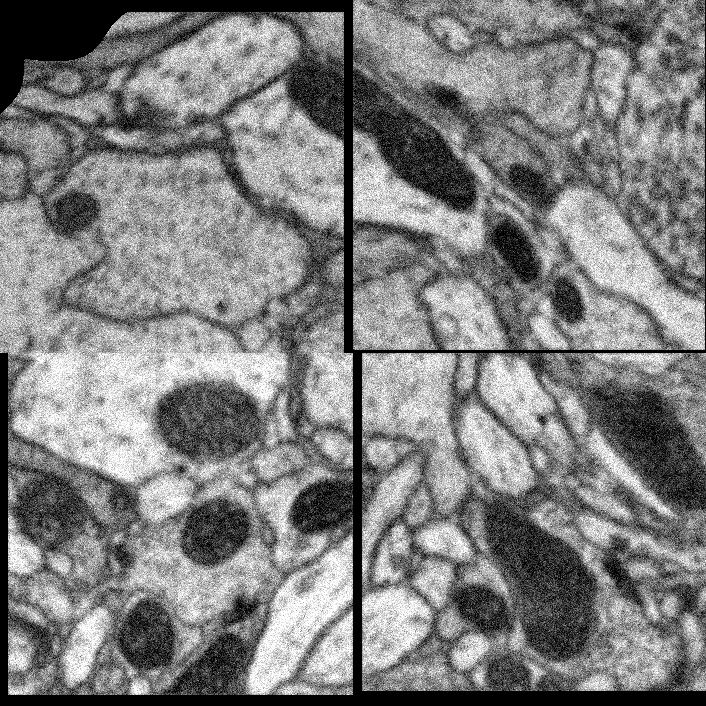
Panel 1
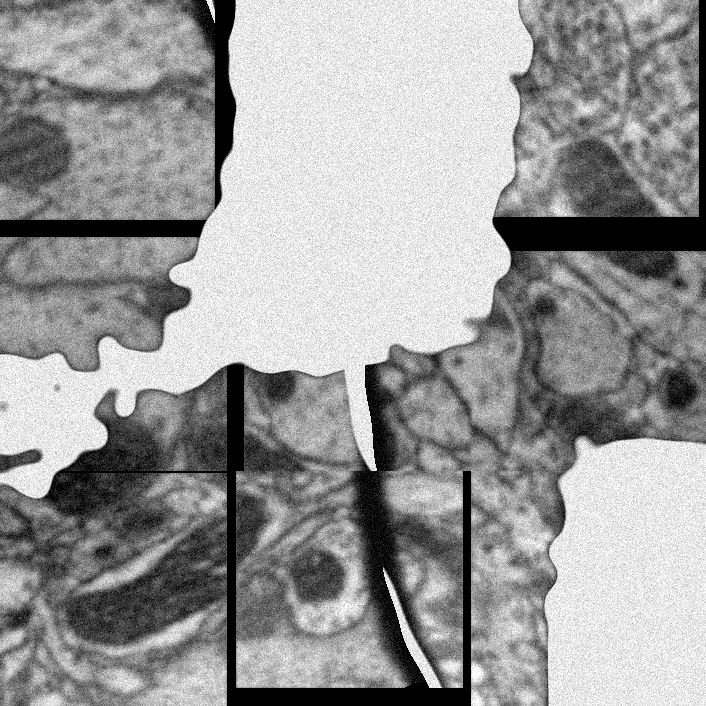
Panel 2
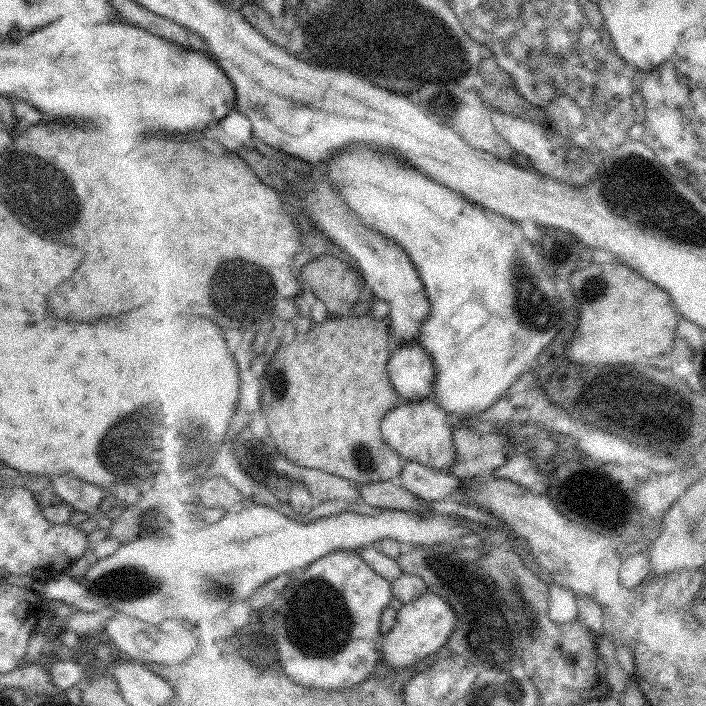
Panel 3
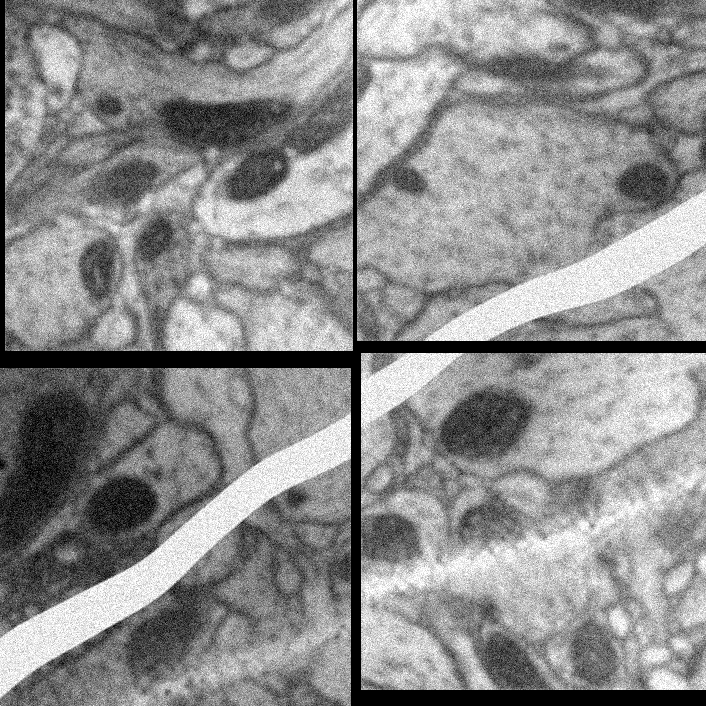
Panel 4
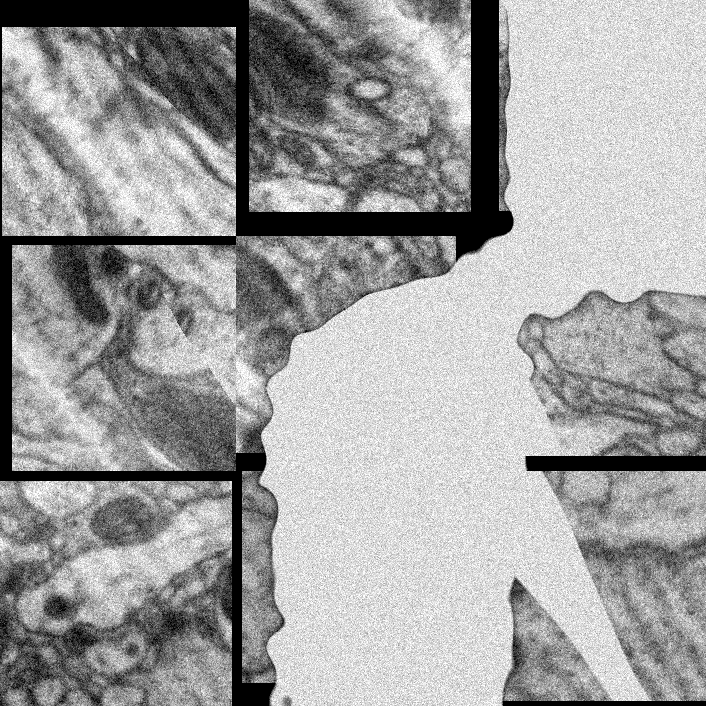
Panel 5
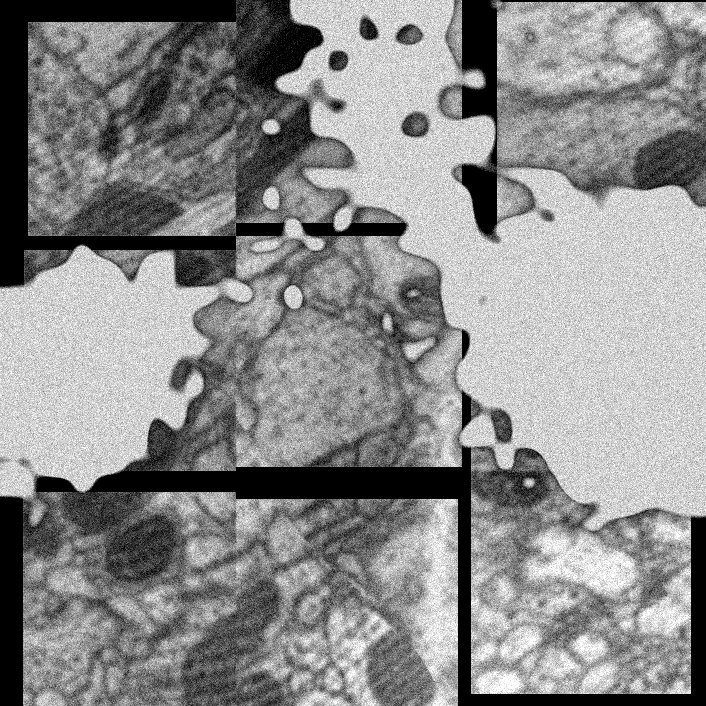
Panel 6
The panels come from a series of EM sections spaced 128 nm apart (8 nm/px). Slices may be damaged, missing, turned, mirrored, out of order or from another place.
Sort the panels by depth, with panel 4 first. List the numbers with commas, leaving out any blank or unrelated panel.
4, 1, 6, 5, 3, 2

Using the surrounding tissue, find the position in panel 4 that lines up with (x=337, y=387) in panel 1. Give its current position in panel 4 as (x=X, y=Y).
(x=369, y=436)

